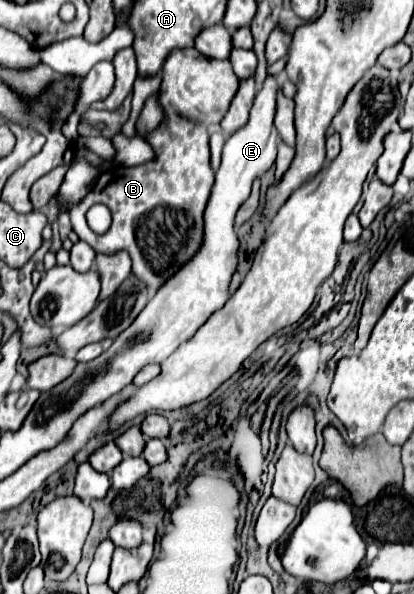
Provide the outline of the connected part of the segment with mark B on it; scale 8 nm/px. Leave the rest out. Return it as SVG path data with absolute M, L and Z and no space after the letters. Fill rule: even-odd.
M196 48L174 50L162 68L160 104L164 108L164 120L146 138L154 148L154 160L132 168L112 166L104 176L100 174L92 192L82 200L82 206L70 212L72 228L78 238L100 254L110 256L126 250L132 258L134 276L144 282L150 292L158 292L202 246L204 210L214 188L206 128L208 124L220 124L238 86L240 80L234 76L230 62L206 60ZM98 202L106 204L112 212L112 226L106 234L96 234L86 226L86 212Z

